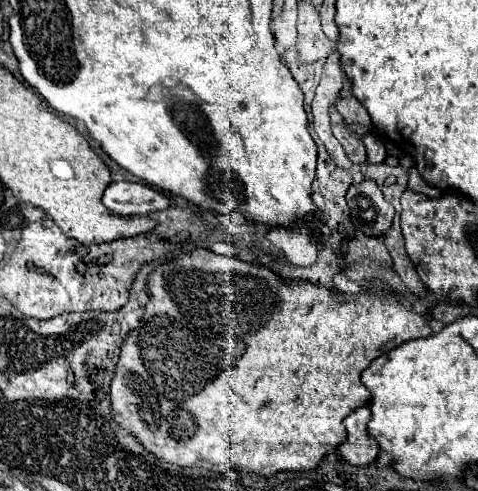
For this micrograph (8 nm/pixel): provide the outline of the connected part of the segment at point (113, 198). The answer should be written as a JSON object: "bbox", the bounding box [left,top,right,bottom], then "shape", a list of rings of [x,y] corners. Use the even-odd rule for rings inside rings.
{"bbox":[101,181,171,217],"shape":[[[117,181],[117,183],[111,183],[103,197],[101,197],[101,203],[117,213],[117,215],[125,215],[125,217],[131,217],[131,215],[149,215],[153,211],[161,211],[161,209],[167,209],[171,205],[171,201],[143,185],[143,183],[129,183],[129,181]]]}

